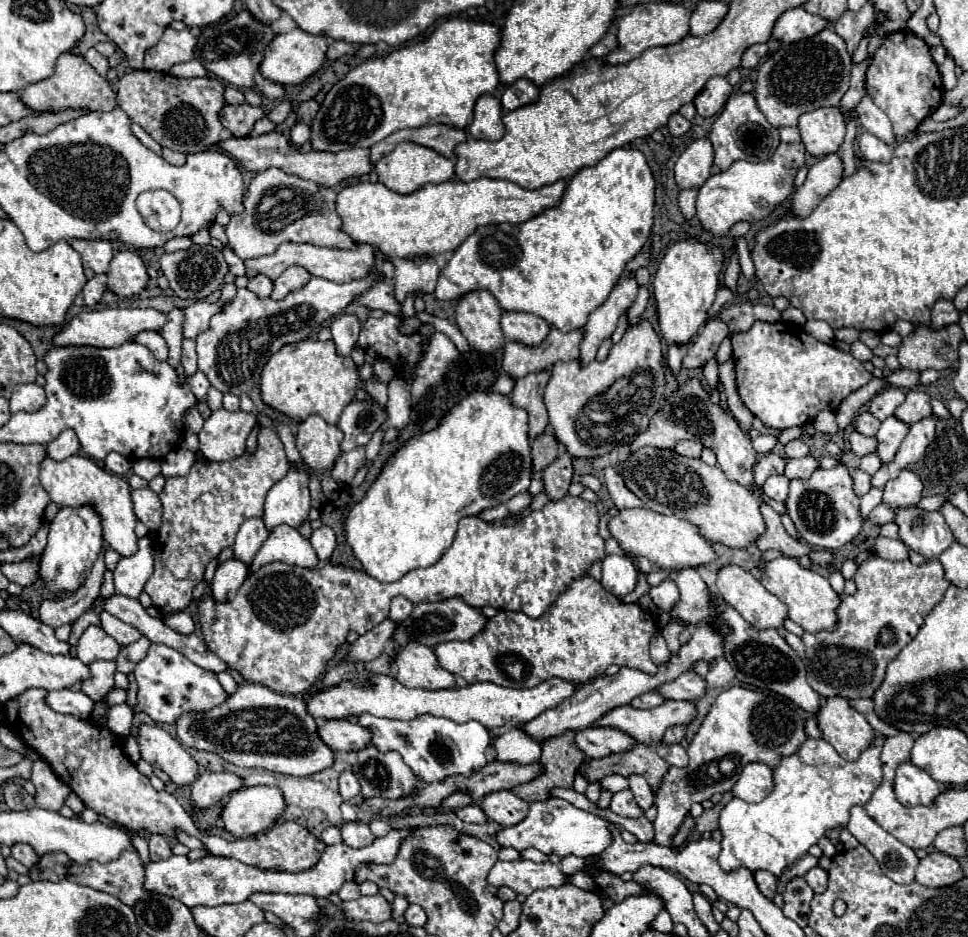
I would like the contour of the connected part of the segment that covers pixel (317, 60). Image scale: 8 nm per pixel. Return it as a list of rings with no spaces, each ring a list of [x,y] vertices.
[[[295,28],[287,34],[275,36],[275,40],[269,44],[269,48],[265,50],[265,60],[261,62],[261,74],[267,80],[279,82],[279,84],[301,84],[327,62],[325,50],[327,50],[325,34],[309,34],[309,32],[303,32],[301,28]]]

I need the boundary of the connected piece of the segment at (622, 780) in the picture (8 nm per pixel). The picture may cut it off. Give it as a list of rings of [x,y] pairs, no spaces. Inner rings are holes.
[[[611,774],[611,776],[605,776],[605,778],[601,780],[601,786],[607,788],[607,790],[611,790],[611,792],[615,794],[615,792],[619,792],[619,790],[629,788],[629,782],[627,782],[627,778],[621,776],[621,774]]]

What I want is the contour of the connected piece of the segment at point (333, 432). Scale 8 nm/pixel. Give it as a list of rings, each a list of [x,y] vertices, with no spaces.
[[[311,414],[303,422],[299,422],[297,430],[297,448],[301,452],[303,464],[313,472],[323,472],[333,468],[337,456],[341,454],[339,444],[343,440],[343,432],[327,424],[321,416]]]

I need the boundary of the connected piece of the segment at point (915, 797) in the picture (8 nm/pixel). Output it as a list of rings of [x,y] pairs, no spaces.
[[[903,762],[895,776],[895,794],[903,806],[931,804],[941,792],[941,786],[921,768],[911,762]]]

